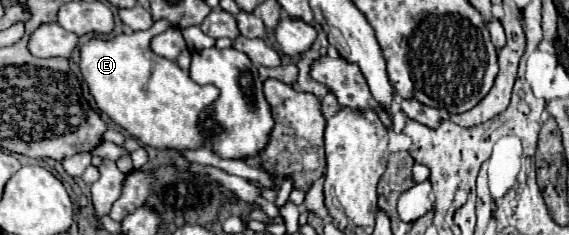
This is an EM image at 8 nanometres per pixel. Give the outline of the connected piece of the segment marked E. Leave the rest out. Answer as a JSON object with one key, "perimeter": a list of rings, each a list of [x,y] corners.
{"perimeter":[[[166,20],[154,22],[150,30],[118,34],[108,40],[90,38],[80,48],[80,72],[96,106],[122,126],[130,136],[152,148],[200,148],[204,134],[198,124],[200,112],[218,98],[216,86],[196,84],[176,62],[156,56],[150,40],[168,28]]]}

